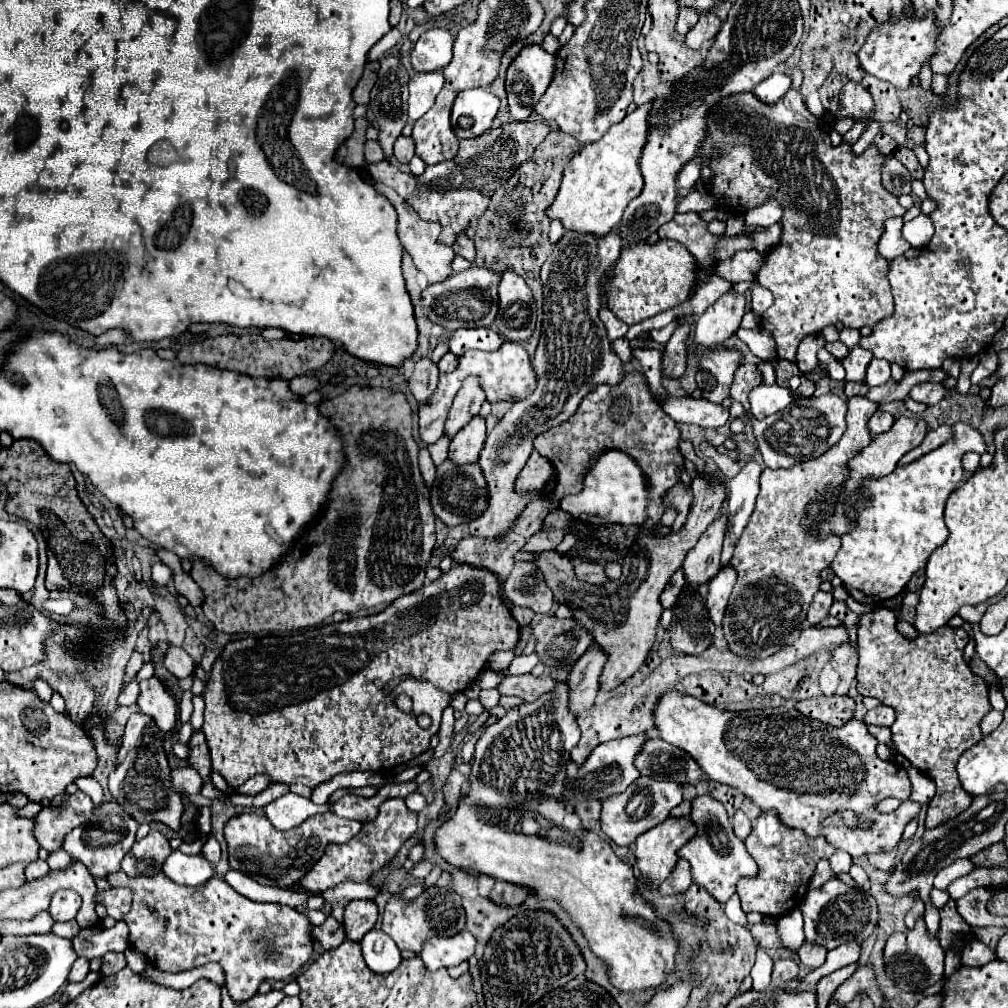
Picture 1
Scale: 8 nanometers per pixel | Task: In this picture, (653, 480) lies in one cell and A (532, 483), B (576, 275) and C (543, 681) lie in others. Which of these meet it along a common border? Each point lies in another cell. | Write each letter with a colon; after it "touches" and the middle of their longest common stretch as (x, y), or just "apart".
A: touches (549, 462)
B: touches (566, 420)
C: apart

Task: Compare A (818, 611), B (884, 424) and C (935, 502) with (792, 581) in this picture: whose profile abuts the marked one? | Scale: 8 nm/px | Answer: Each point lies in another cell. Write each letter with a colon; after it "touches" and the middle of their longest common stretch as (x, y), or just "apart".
A: touches (809, 607)
B: touches (867, 422)
C: touches (837, 552)

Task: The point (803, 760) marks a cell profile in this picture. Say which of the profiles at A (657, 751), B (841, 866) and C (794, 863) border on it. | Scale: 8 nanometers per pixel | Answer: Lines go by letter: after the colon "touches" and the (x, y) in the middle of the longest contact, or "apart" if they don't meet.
A: touches (684, 751)
B: touches (845, 852)
C: touches (798, 828)

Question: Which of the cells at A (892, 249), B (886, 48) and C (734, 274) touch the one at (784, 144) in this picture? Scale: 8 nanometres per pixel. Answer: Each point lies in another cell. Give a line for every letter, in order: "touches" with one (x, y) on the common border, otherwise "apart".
A: touches (881, 235)
B: apart
C: touches (760, 267)

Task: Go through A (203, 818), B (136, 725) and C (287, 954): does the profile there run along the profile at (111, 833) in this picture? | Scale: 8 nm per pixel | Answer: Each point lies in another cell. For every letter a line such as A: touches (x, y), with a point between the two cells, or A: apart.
A: apart
B: touches (129, 812)
C: touches (112, 872)

